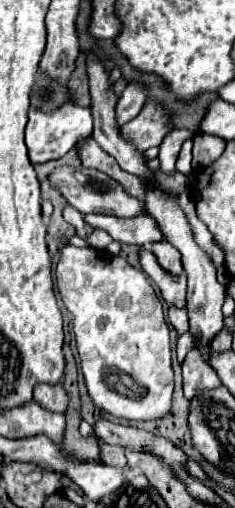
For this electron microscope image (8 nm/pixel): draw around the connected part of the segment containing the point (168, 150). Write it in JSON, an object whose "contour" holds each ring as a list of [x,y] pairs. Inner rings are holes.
{"contour":[[[175,128],[173,132],[169,132],[163,140],[163,144],[159,146],[159,160],[161,160],[161,170],[165,172],[173,172],[175,170],[175,160],[177,160],[177,154],[183,146],[185,140],[193,138],[195,132],[191,130],[179,130]]]}

